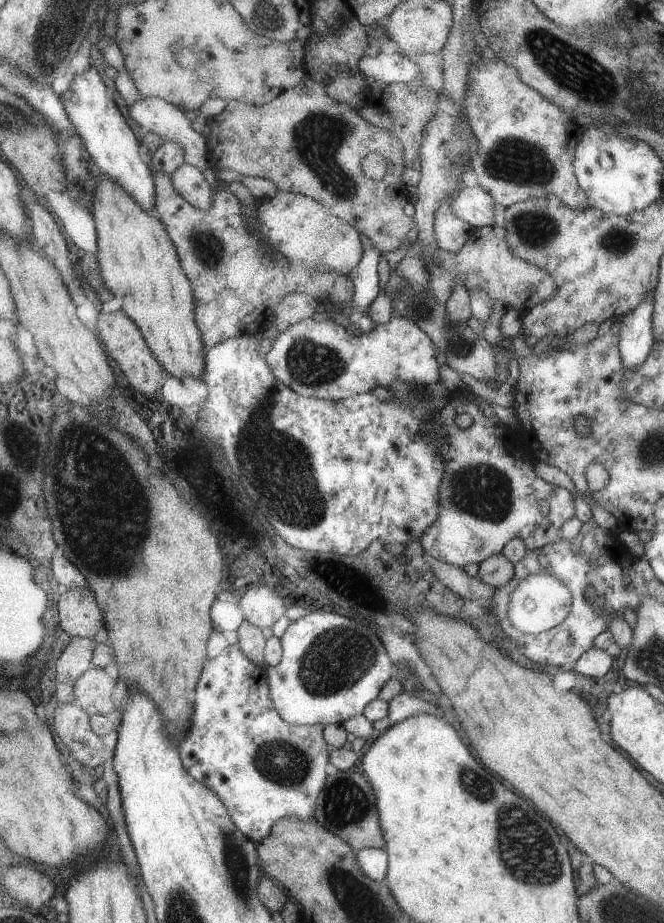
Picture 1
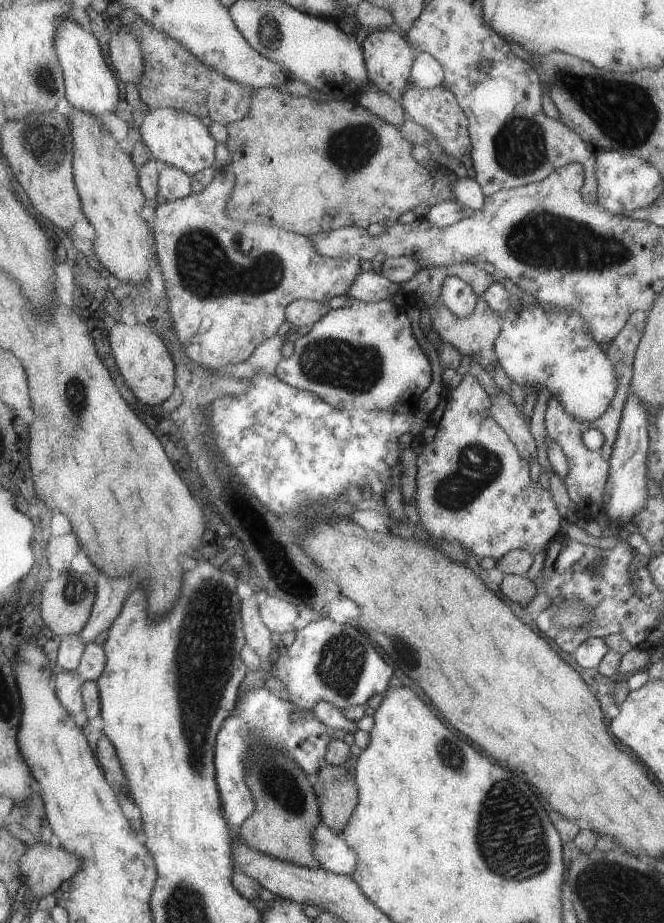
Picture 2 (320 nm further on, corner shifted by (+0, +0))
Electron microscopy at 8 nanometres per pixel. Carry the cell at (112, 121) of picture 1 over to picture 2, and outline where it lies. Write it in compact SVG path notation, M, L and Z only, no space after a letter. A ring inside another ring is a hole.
M67 19L56 32L56 49L62 62L66 80L66 100L73 106L85 109L96 117L115 112L119 102L119 82L117 72L105 60L101 42L86 32L77 21Z

